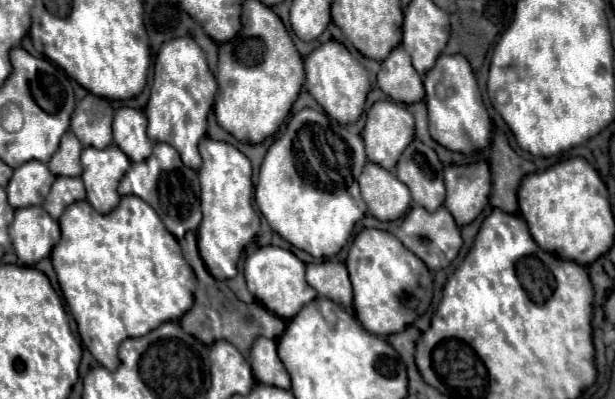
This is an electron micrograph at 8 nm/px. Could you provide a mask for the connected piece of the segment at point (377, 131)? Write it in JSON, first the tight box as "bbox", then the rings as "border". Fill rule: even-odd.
{"bbox":[362,101,414,171],"border":[[[376,101],[366,115],[366,125],[364,125],[364,131],[362,131],[362,139],[366,143],[368,161],[374,161],[376,165],[382,165],[386,171],[394,171],[400,153],[414,139],[414,117],[406,109],[406,105],[402,105],[402,103]]]}

